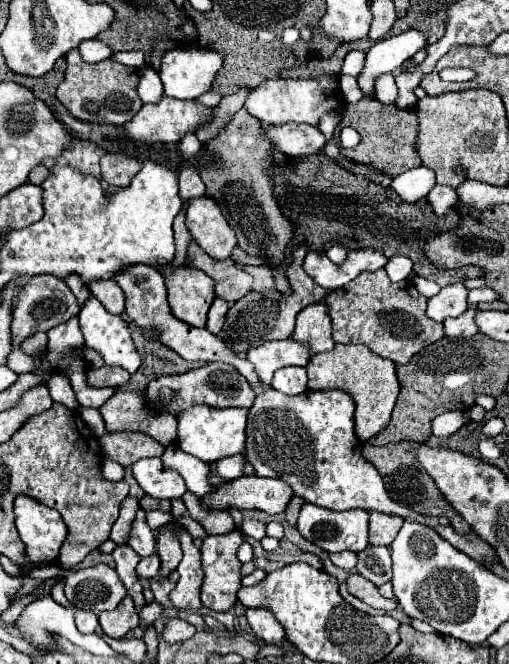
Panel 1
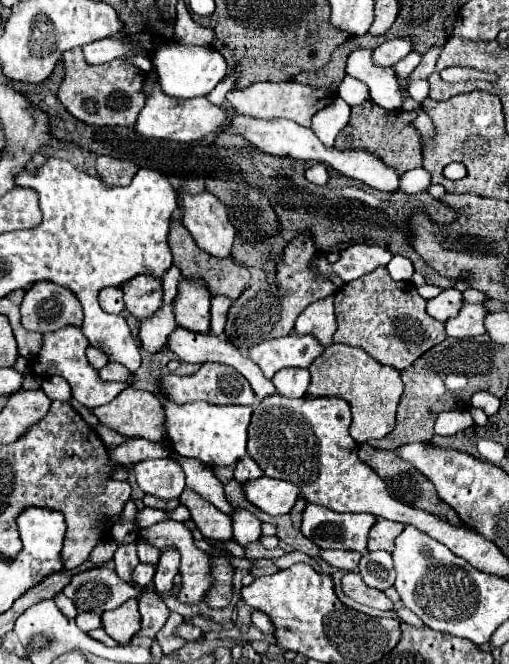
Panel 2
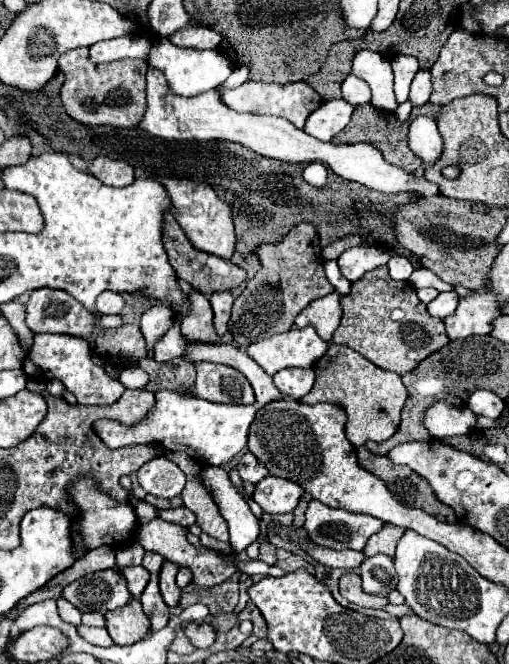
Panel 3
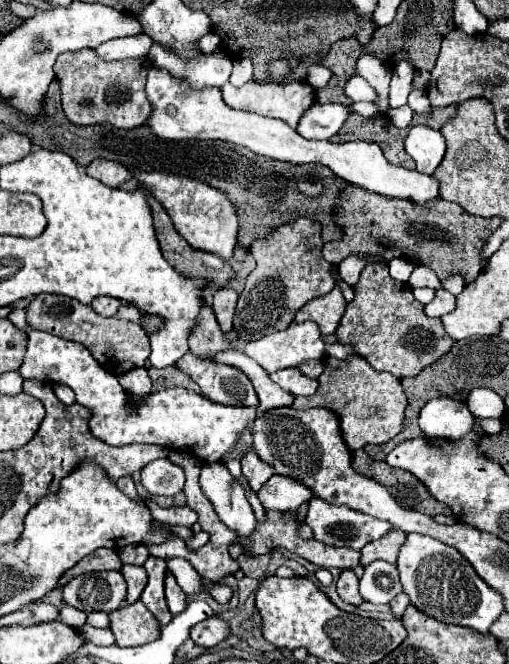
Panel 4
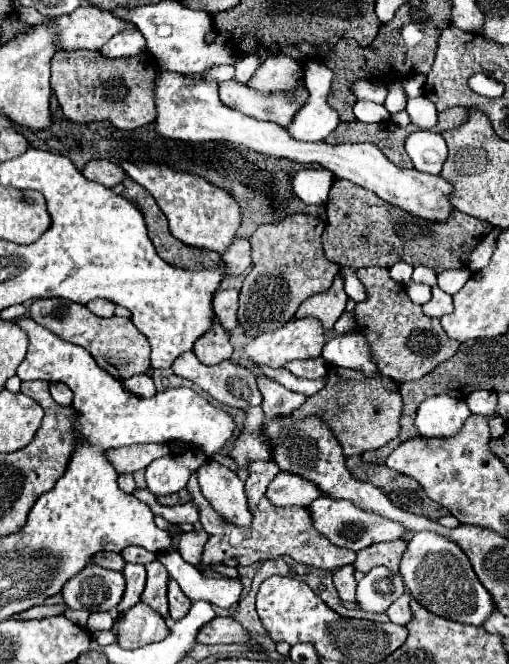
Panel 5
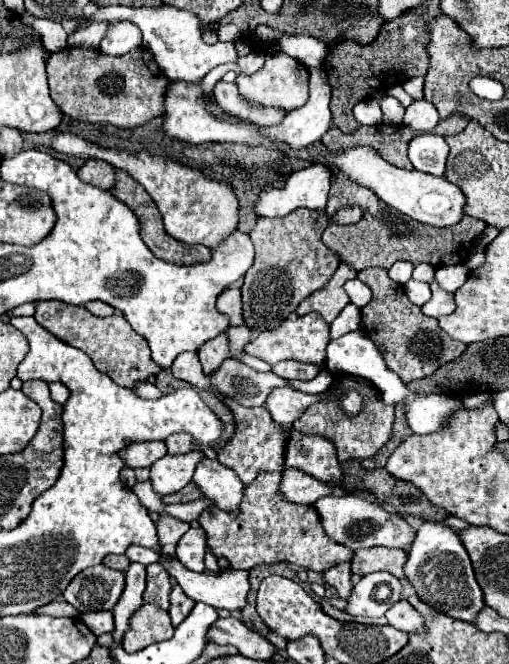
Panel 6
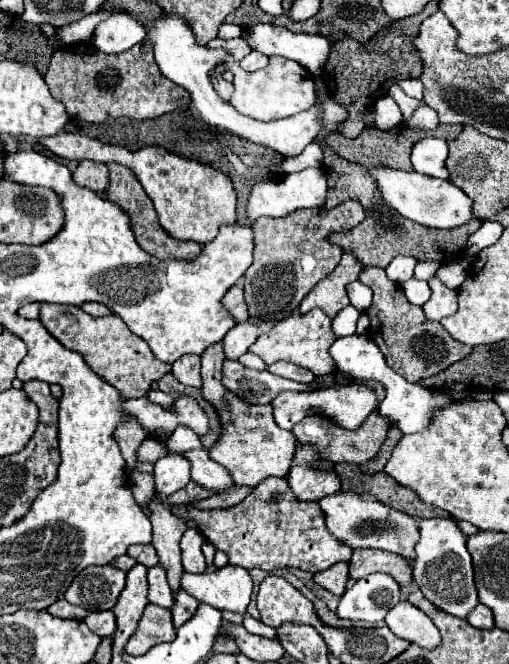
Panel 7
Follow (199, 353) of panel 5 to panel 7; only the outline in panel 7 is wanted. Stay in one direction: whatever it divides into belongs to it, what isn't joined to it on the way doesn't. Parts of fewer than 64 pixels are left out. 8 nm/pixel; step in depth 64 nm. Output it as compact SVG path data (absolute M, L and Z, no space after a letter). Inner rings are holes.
M224 342L212 344L202 356L202 394L208 402L216 406L220 412L224 432L222 438L216 442L214 448L210 448L210 458L222 464L238 482L238 486L254 486L256 482L268 478L268 476L286 476L292 466L292 454L296 446L296 438L290 430L282 430L274 418L272 418L272 406L252 406L242 402L236 394L228 392L220 382L220 370L224 356Z

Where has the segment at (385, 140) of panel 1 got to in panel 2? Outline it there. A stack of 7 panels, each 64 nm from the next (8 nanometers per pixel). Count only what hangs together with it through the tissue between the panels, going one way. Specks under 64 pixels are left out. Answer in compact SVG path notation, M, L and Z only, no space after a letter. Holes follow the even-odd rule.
M366 100L358 106L352 106L352 114L348 120L348 126L336 136L336 146L350 144L352 150L368 150L376 158L380 158L388 168L396 170L398 174L404 174L412 168L422 166L422 150L420 150L420 136L416 134L416 128L412 122L416 120L416 112L404 112L404 110L386 110L372 100ZM346 136L352 136L352 142L346 142Z

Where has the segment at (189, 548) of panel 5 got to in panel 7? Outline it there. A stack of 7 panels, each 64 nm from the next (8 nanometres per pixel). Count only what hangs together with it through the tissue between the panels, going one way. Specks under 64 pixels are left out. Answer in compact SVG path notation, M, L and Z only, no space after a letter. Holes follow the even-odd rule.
M188 528L182 536L180 550L182 550L182 566L190 572L205 572L206 560L202 552L205 537L198 528Z

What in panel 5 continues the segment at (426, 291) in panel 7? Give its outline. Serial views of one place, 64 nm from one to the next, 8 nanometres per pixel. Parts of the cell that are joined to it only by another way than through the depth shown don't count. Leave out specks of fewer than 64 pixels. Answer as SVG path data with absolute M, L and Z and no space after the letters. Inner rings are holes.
M410 282L410 284L406 286L406 290L408 290L408 296L412 298L412 302L416 302L416 304L426 304L426 302L432 298L430 288L424 286L424 284L414 284L414 282Z

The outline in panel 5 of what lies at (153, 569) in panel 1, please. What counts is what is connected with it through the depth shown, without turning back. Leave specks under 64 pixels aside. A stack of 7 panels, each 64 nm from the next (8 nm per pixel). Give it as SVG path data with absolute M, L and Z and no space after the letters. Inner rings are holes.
M126 564L122 574L126 578L126 592L124 592L122 602L116 606L118 614L122 614L124 610L128 610L136 602L140 602L140 594L144 590L144 582L146 582L146 568L142 564Z

